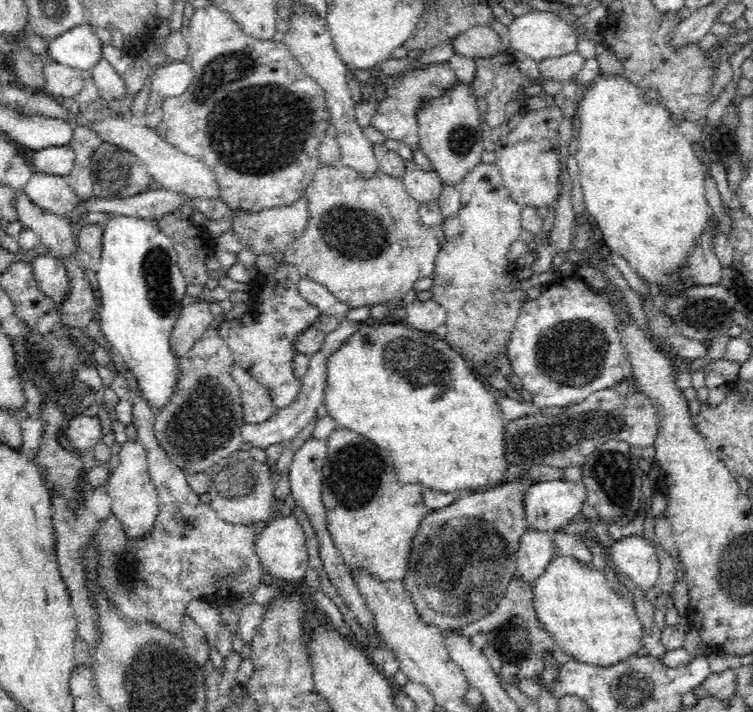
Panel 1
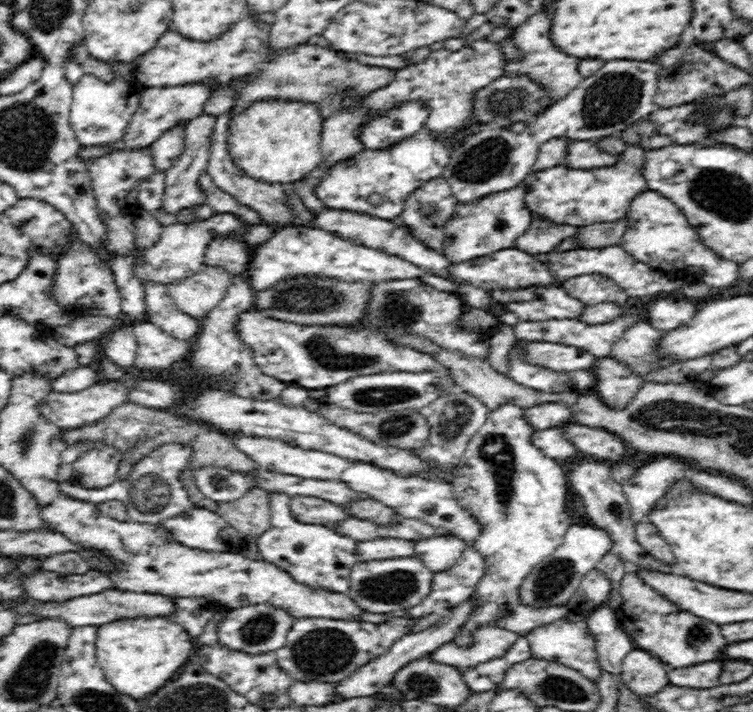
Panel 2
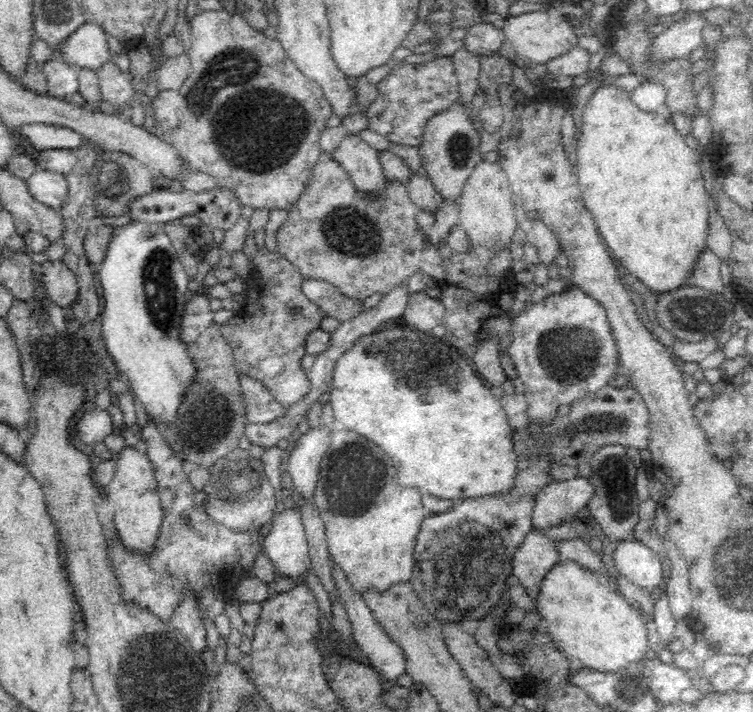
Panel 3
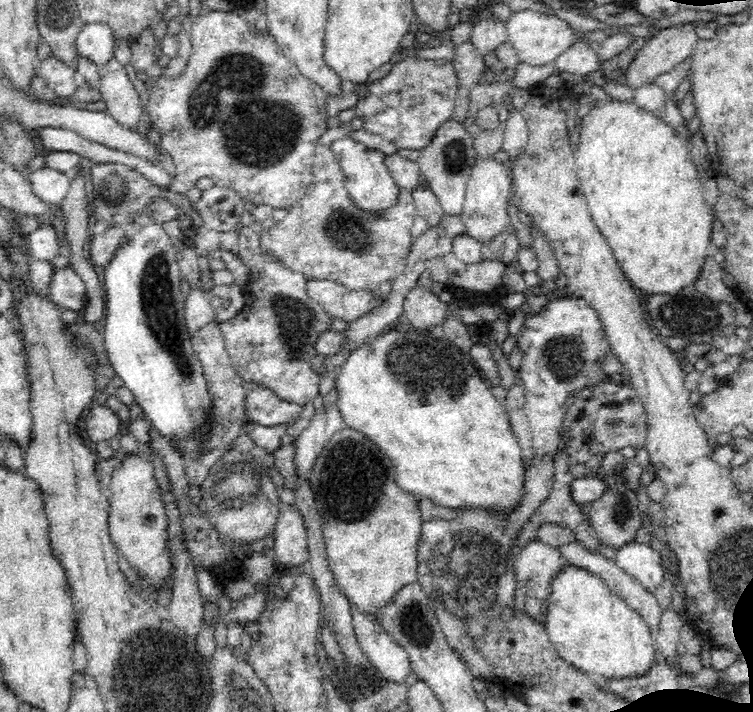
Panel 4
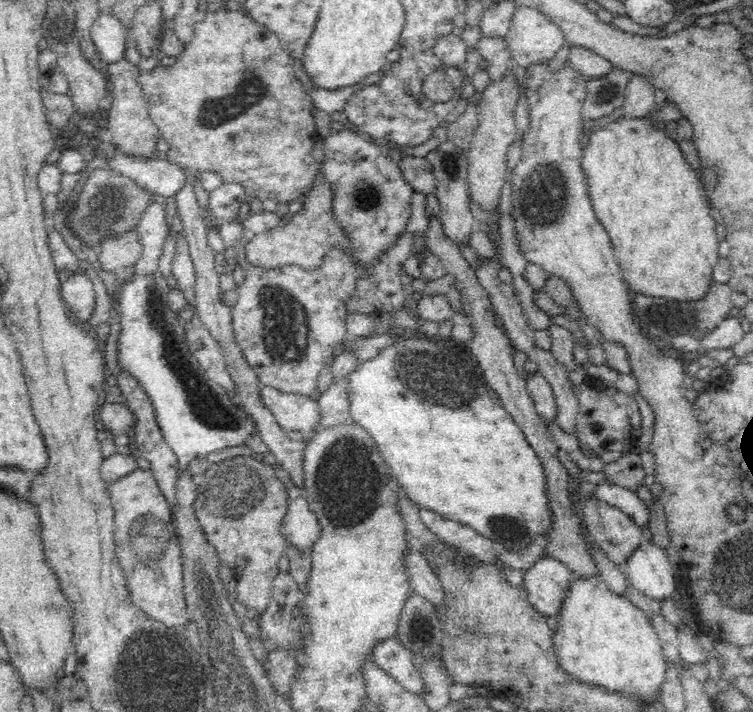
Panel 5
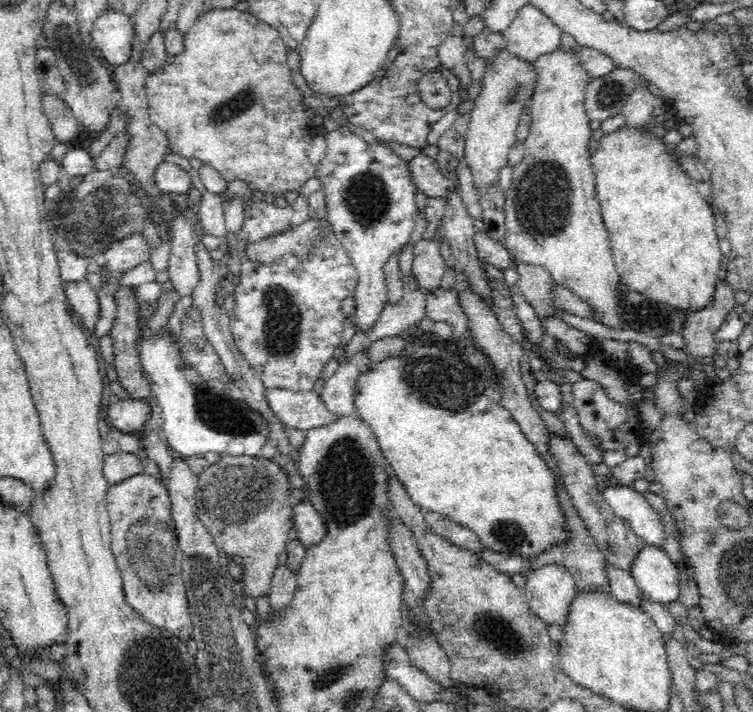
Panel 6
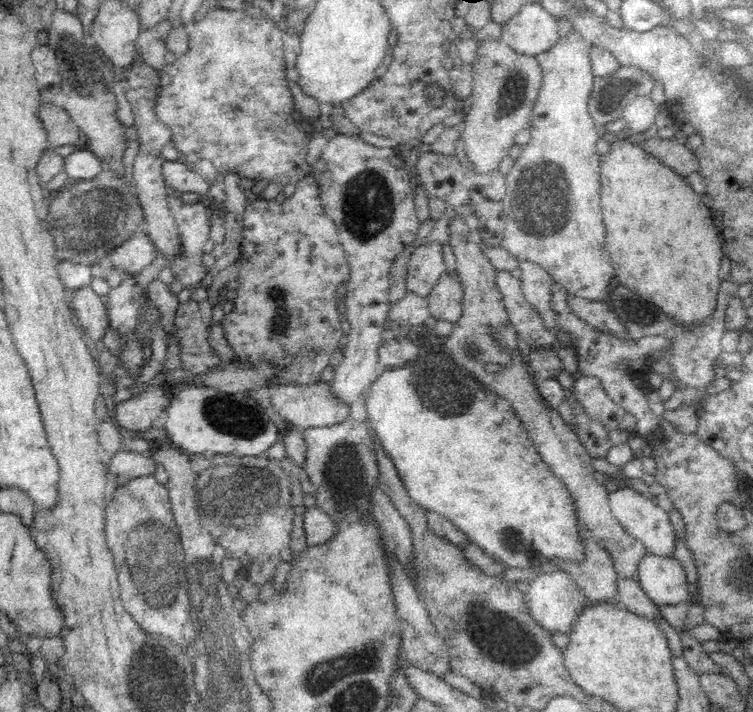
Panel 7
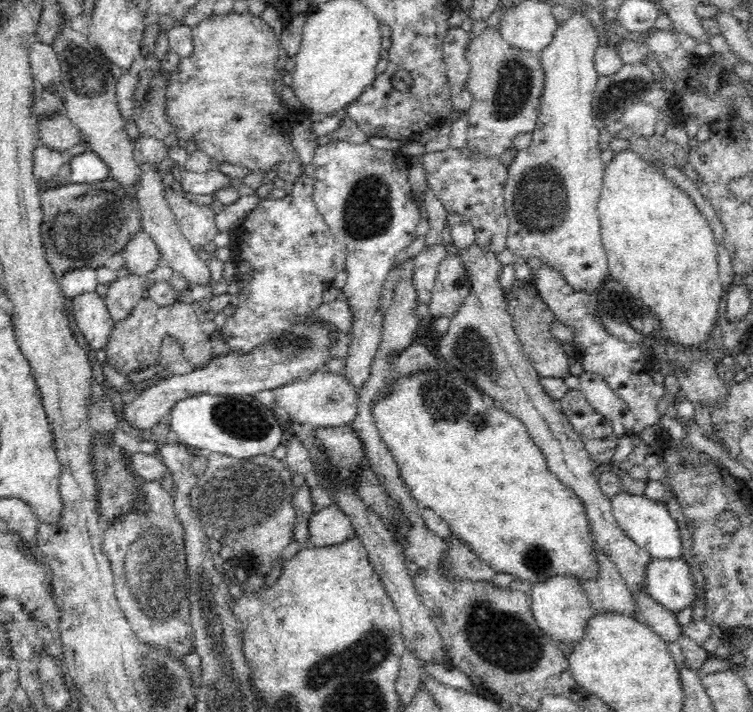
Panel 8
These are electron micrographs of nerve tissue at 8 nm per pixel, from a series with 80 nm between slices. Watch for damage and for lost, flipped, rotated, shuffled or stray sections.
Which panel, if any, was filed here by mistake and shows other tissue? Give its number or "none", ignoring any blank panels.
2

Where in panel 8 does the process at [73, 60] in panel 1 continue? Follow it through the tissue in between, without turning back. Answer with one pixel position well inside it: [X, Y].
[118, 26]

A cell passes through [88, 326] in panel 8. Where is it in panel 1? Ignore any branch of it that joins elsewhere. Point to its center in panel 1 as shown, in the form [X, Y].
[51, 273]

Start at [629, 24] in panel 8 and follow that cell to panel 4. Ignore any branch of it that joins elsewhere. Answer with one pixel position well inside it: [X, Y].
[655, 3]

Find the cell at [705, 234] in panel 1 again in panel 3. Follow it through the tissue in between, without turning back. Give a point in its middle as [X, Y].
[708, 275]

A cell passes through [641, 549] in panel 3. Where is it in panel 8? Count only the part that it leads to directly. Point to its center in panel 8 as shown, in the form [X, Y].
[670, 582]

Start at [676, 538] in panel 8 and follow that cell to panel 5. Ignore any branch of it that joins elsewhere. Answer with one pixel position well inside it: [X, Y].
[628, 501]

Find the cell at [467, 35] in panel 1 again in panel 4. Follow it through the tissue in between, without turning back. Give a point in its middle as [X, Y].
[487, 34]

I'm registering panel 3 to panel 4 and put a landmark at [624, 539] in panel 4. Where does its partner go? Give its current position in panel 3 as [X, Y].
[624, 539]

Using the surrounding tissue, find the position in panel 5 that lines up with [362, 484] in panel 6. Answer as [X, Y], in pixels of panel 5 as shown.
[362, 484]

